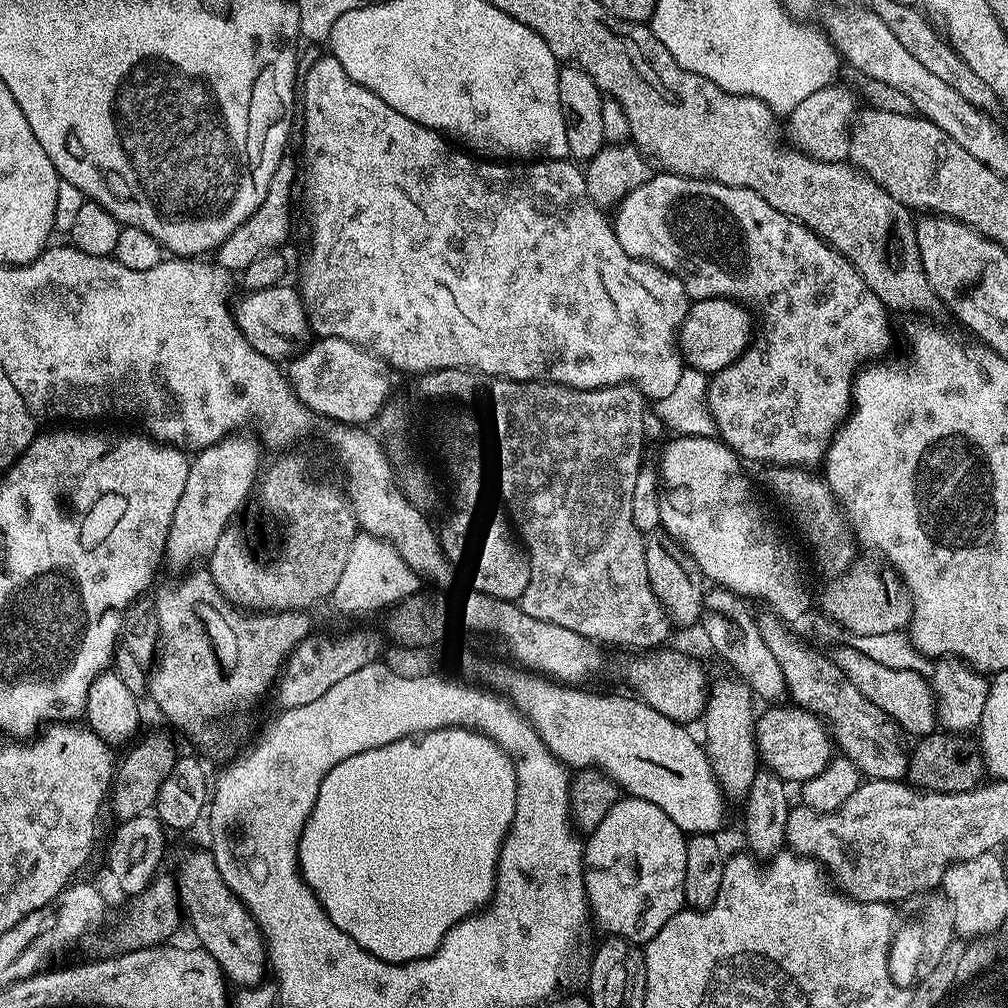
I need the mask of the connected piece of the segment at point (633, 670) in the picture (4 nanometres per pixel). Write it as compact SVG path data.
M652 650L640 654L637 660L628 664L628 684L635 695L650 705L658 714L666 714L666 718L677 722L689 722L701 715L706 703L706 680L704 684L704 668L696 660L683 656L680 652L664 652L668 650Z

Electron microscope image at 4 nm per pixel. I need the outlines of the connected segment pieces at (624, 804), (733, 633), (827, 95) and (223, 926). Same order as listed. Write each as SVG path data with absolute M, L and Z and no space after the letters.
M621 798L598 822L584 844L584 889L588 891L588 907L594 924L609 937L621 937L637 946L648 943L674 914L685 907L684 875L686 874L686 834L658 806L645 800Z
M716 586L709 589L703 598L700 628L703 629L713 650L731 667L755 697L760 697L770 704L779 703L785 699L787 688L782 677L781 666L774 659L774 654L762 638L758 630L755 615L750 614L749 605L728 589Z
M829 86L822 90L814 90L810 98L806 98L798 106L794 106L792 112L787 113L786 140L791 147L822 162L844 162L849 159L850 129L858 107L856 108L855 98L840 87Z
M211 851L184 852L174 875L176 895L180 898L183 915L192 923L199 947L218 962L221 972L241 989L255 988L266 976L266 945L248 909L235 899L220 881L220 872L212 860Z

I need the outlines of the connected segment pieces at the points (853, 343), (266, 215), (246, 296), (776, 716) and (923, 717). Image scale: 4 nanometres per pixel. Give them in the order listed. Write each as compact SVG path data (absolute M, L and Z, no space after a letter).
M661 171L652 175L645 184L638 186L630 194L626 194L626 198L615 209L614 215L616 215L616 220L614 216L616 237L622 250L626 250L626 254L650 262L661 268L663 272L671 272L673 276L677 276L693 301L710 298L734 300L758 317L758 331L752 343L733 364L726 366L726 370L715 373L708 382L708 410L719 439L745 461L757 460L758 463L764 464L763 466L812 470L815 469L815 464L816 467L823 465L824 456L832 444L837 428L847 420L848 413L852 410L852 382L856 373L869 362L887 357L888 347L892 344L892 324L888 321L889 309L884 307L878 294L874 294L874 290L870 290L870 286L862 282L858 270L854 270L854 266L845 256L835 252L826 241L815 236L809 228L774 210L774 206L770 206L770 202L754 194L754 190L726 186L713 180L695 180L673 172Z
M285 154L278 162L274 170L274 178L270 178L270 186L266 190L266 198L234 234L226 238L214 253L215 263L224 268L229 274L243 273L250 262L254 262L259 256L265 256L267 252L275 252L281 246L280 243L288 236L292 228L292 187L296 184L296 160L292 154Z
M287 283L274 286L270 290L244 292L241 300L234 304L236 325L243 343L249 348L258 350L267 360L287 361L297 355L296 339L309 335L308 313L303 299L295 287L288 288Z
M768 706L756 718L756 751L763 767L792 786L822 774L834 759L834 741L828 725L812 712L795 706Z
M855 646L842 649L838 663L848 680L854 682L858 694L870 698L870 702L874 702L882 714L896 723L901 733L908 735L909 732L913 738L921 738L937 731L936 698L923 671L890 669L872 660L866 652L860 652Z

